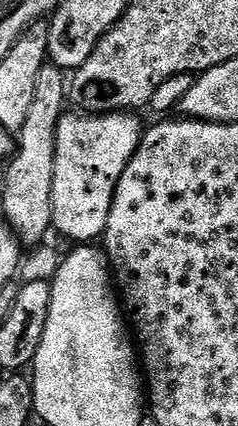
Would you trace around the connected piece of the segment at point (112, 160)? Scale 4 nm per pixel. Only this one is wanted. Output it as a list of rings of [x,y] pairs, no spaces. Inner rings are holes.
[[[131,112],[90,116],[74,113],[64,113],[57,128],[57,152],[53,164],[53,226],[65,237],[72,238],[72,243],[91,244],[96,241],[94,238],[102,239],[107,233],[107,221],[115,199],[115,189],[129,160],[137,152],[139,141],[145,133],[145,126],[142,126],[135,119],[138,117]]]

